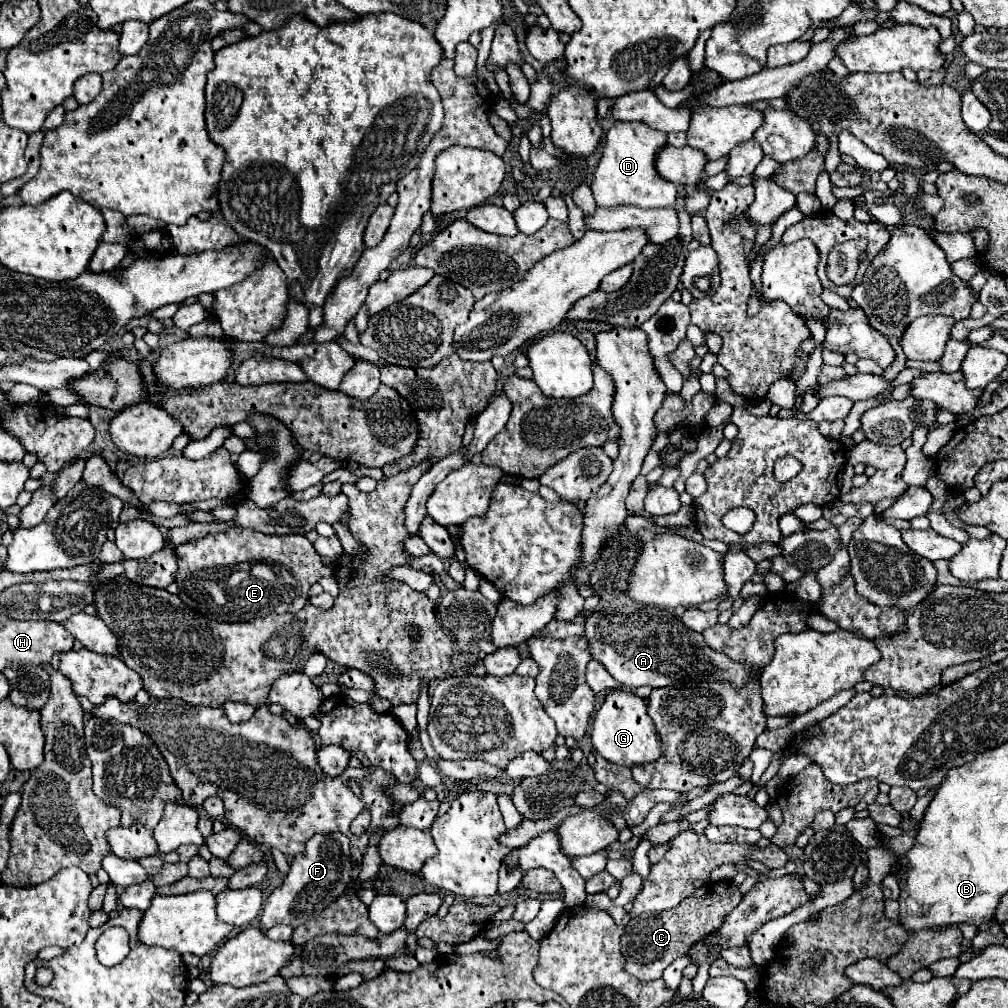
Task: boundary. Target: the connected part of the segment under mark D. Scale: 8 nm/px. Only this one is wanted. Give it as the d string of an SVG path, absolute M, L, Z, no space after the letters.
M616 122L604 140L602 160L592 178L594 200L602 208L638 206L638 208L670 208L676 204L676 186L656 174L656 152L666 144L666 134L656 132L640 122L620 124Z

